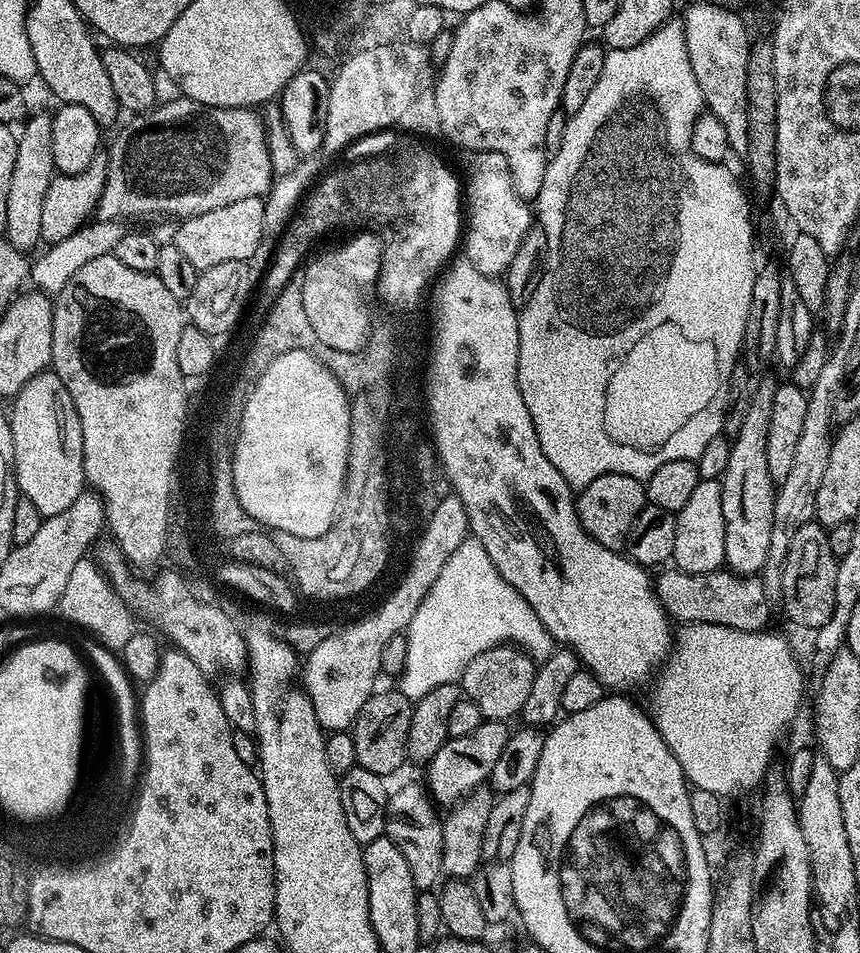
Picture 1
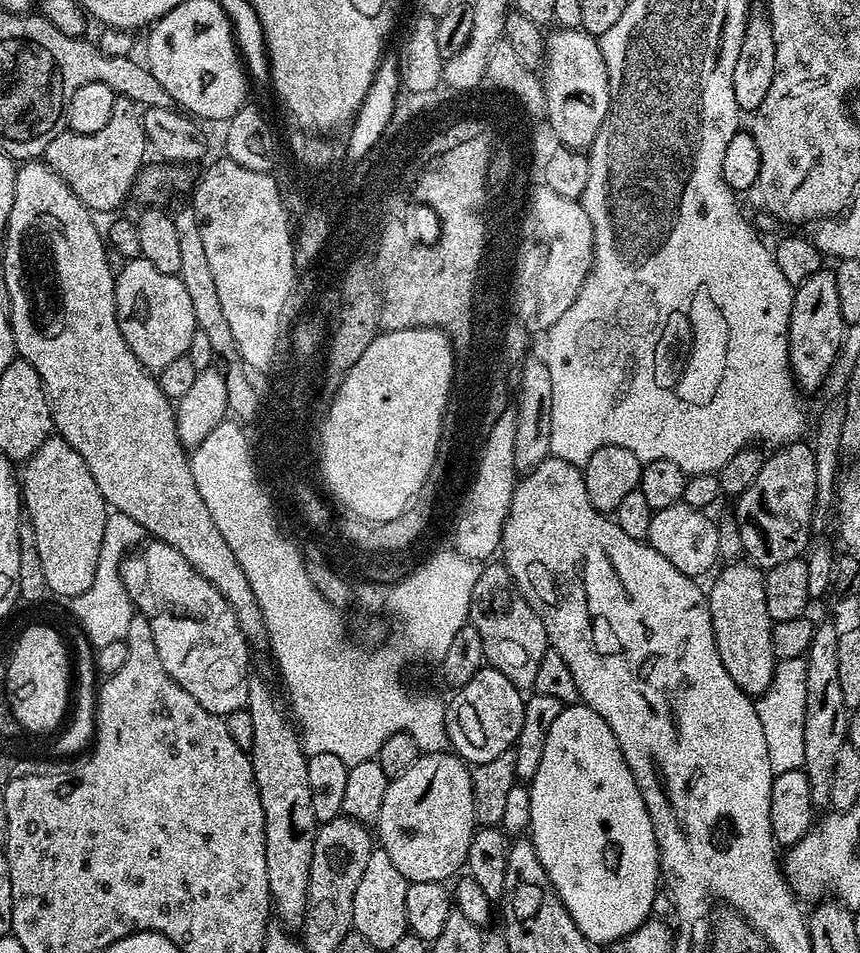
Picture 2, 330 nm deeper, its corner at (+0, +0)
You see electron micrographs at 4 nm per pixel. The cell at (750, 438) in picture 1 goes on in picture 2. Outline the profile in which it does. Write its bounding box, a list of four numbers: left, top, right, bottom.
[706,558,778,698]

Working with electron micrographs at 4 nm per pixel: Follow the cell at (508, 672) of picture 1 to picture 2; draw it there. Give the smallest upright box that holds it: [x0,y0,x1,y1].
[468,562,550,689]

